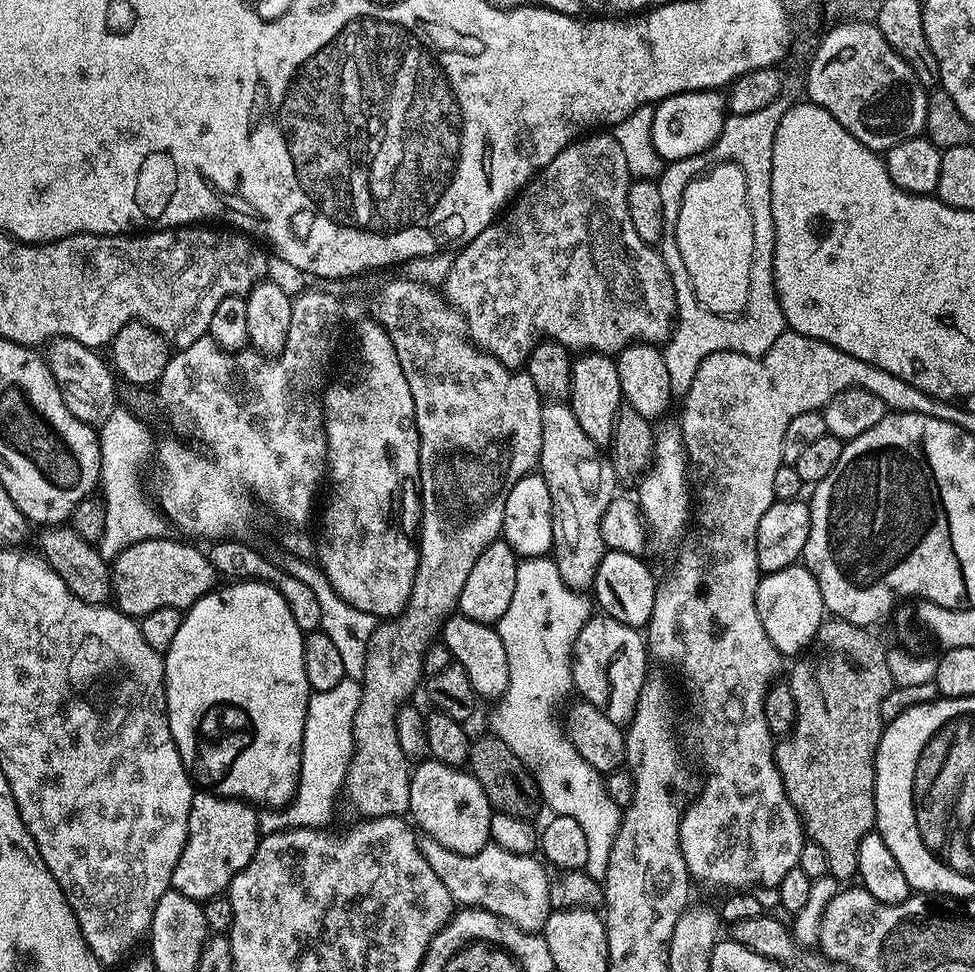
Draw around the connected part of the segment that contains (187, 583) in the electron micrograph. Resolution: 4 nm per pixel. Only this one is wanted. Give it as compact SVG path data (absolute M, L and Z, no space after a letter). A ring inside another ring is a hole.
M173 538L138 542L122 550L111 561L115 607L124 614L141 618L162 607L187 610L218 584L218 573L209 557L192 544Z

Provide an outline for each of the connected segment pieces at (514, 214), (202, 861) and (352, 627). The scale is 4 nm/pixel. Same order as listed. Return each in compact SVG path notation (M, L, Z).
M588 134L577 138L563 148L543 170L537 171L532 179L524 185L522 191L515 197L514 203L478 238L463 245L453 255L449 276L442 285L443 295L449 304L460 313L465 325L466 335L477 348L488 352L498 362L513 370L520 370L528 363L528 358L536 345L547 339L563 344L569 350L595 350L601 354L618 354L623 348L629 348L634 343L663 345L671 340L674 325L678 320L676 307L676 291L674 282L668 273L668 267L659 251L653 245L642 241L630 220L630 210L627 208L627 194L630 185L626 154L622 154L622 146L618 146L615 135Z
M200 790L193 795L192 805L190 806L190 822L188 823L188 841L186 846L182 850L182 854L178 858L178 866L174 866L174 874L172 875L172 888L175 891L182 893L186 898L191 900L199 900L201 902L207 902L211 896L227 893L228 887L232 885L232 880L235 876L243 870L250 862L250 858L254 858L254 850L258 846L261 834L258 828L257 809L253 805L243 800L233 800L230 796L218 796L215 792L207 790Z
M292 556L288 561L283 561L282 567L301 582L306 582L311 591L318 598L320 605L320 628L332 640L338 648L338 653L344 664L344 674L347 679L363 679L365 672L365 658L368 653L369 639L372 637L376 627L377 617L366 614L365 611L358 610L357 607L350 606L341 596L330 586L329 579L326 578L323 570L315 563L308 560L299 560Z

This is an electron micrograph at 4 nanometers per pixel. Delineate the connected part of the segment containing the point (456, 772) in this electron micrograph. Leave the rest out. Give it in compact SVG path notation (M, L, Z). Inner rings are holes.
M431 758L419 761L412 768L408 812L415 827L424 836L434 838L446 850L454 850L458 854L478 854L478 850L490 843L493 811L471 771L451 768Z

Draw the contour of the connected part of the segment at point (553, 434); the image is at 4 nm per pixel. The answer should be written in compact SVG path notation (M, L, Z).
M548 402L542 407L542 450L538 472L543 476L552 499L554 538L551 555L558 566L558 574L562 574L562 582L566 582L566 586L583 593L595 585L598 566L606 551L602 514L606 514L606 506L610 506L610 502L618 495L618 481L611 459L606 458L605 453L596 447L590 434L582 430L582 425L578 423L578 418L574 418L571 407L567 403Z

